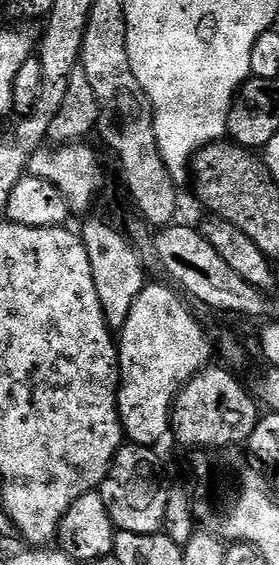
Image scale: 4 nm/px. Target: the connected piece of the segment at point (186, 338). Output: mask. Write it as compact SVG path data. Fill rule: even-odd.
M146 284L131 305L131 315L119 330L119 356L121 358L121 383L117 387L117 410L121 428L132 444L157 447L171 433L173 405L188 381L210 364L209 356L215 353L215 345L209 342L201 321L189 310L190 302L172 284Z

